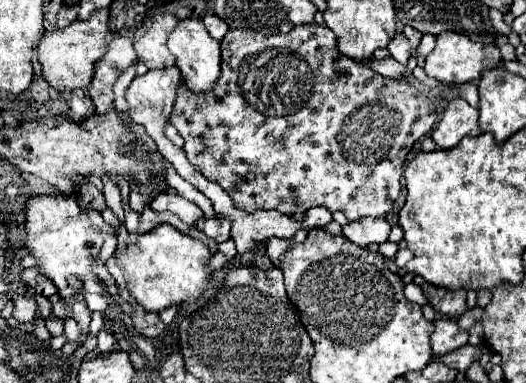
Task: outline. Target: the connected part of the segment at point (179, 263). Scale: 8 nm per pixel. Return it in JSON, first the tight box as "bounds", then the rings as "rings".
{"bounds":[116,224,210,312],"rings":[[[160,224],[154,230],[140,234],[136,244],[130,244],[124,252],[116,256],[116,264],[122,268],[126,278],[126,288],[132,298],[148,312],[162,312],[166,306],[194,302],[206,288],[210,288],[210,272],[206,262],[210,250],[204,242],[178,232],[170,224]]]}

